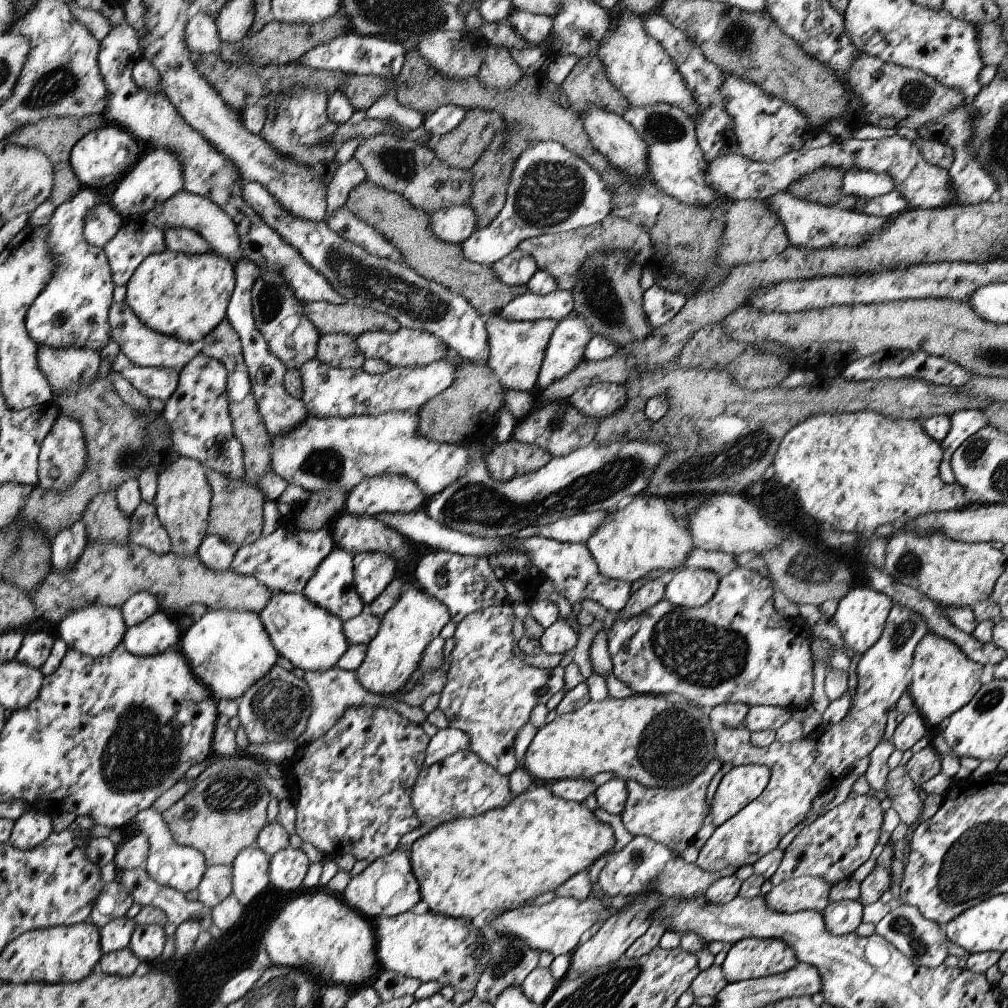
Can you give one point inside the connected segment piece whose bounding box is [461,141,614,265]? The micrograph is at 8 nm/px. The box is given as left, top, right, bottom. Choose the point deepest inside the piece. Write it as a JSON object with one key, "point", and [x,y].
{"point":[552,190]}

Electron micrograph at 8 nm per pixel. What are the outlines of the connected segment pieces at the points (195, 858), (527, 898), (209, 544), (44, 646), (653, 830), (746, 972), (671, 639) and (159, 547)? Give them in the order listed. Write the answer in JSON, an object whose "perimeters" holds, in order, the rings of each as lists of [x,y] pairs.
{"perimeters":[[[[155,805],[154,808],[146,808],[135,819],[132,819],[132,824],[130,824],[136,830],[136,833],[144,833],[151,842],[151,851],[148,852],[144,868],[156,881],[156,884],[169,886],[178,890],[178,892],[182,892],[182,894],[186,894],[186,892],[198,888],[202,882],[203,876],[207,872],[206,857],[199,849],[180,845],[171,833],[171,829],[168,828],[168,824],[164,822],[162,812],[159,808],[156,810],[156,808],[158,808],[158,805]]],[[[542,785],[513,797],[504,808],[440,824],[412,844],[409,857],[420,886],[421,900],[428,904],[430,911],[472,919],[484,910],[512,910],[522,907],[525,902],[532,902],[544,892],[558,890],[578,872],[588,871],[602,855],[614,852],[615,842],[610,824],[600,821],[585,803],[564,800],[552,794],[549,785]]],[[[206,535],[198,548],[197,556],[208,568],[222,572],[231,568],[239,547],[239,544],[225,541],[219,536]]],[[[24,632],[16,660],[30,668],[40,670],[51,656],[54,640],[46,632]]],[[[716,757],[696,778],[680,788],[652,788],[644,786],[635,780],[627,780],[627,802],[621,814],[622,822],[628,832],[635,836],[646,836],[654,842],[661,842],[676,854],[692,844],[696,833],[704,825],[704,820],[711,812],[707,798],[711,795],[715,779],[723,763]]],[[[748,937],[731,945],[721,966],[727,983],[777,975],[794,968],[794,949],[782,939]]],[[[740,566],[734,568],[730,574],[726,574],[724,578],[720,579],[716,593],[704,606],[698,608],[686,608],[683,606],[676,606],[668,602],[665,598],[660,600],[658,604],[654,604],[652,608],[648,608],[646,612],[638,614],[638,616],[628,616],[628,618],[618,618],[615,624],[611,627],[610,634],[608,634],[607,644],[612,660],[612,673],[618,680],[622,680],[624,684],[632,690],[633,694],[680,694],[685,702],[696,704],[701,707],[714,708],[723,703],[745,703],[749,707],[756,705],[770,705],[788,709],[789,711],[805,710],[811,704],[812,689],[814,682],[814,662],[812,650],[813,643],[809,643],[810,632],[808,628],[802,630],[794,630],[788,628],[788,620],[782,618],[774,608],[774,590],[773,582],[768,580],[766,576],[762,576],[756,570],[749,568],[742,568]]],[[[141,502],[130,517],[131,540],[136,546],[143,546],[156,552],[168,554],[171,551],[171,537],[166,526],[159,519],[155,504]]]]}

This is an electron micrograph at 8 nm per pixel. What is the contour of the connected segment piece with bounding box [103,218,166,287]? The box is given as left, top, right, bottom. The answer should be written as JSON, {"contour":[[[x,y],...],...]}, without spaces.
{"contour":[[[144,218],[124,222],[122,230],[103,249],[115,287],[125,286],[144,258],[166,250],[163,232]]]}

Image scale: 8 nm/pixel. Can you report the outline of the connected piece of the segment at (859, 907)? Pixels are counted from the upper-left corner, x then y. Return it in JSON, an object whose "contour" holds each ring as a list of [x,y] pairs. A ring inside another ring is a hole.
{"contour":[[[831,900],[822,912],[826,930],[834,936],[854,933],[862,924],[863,909],[863,904],[859,900]]]}

